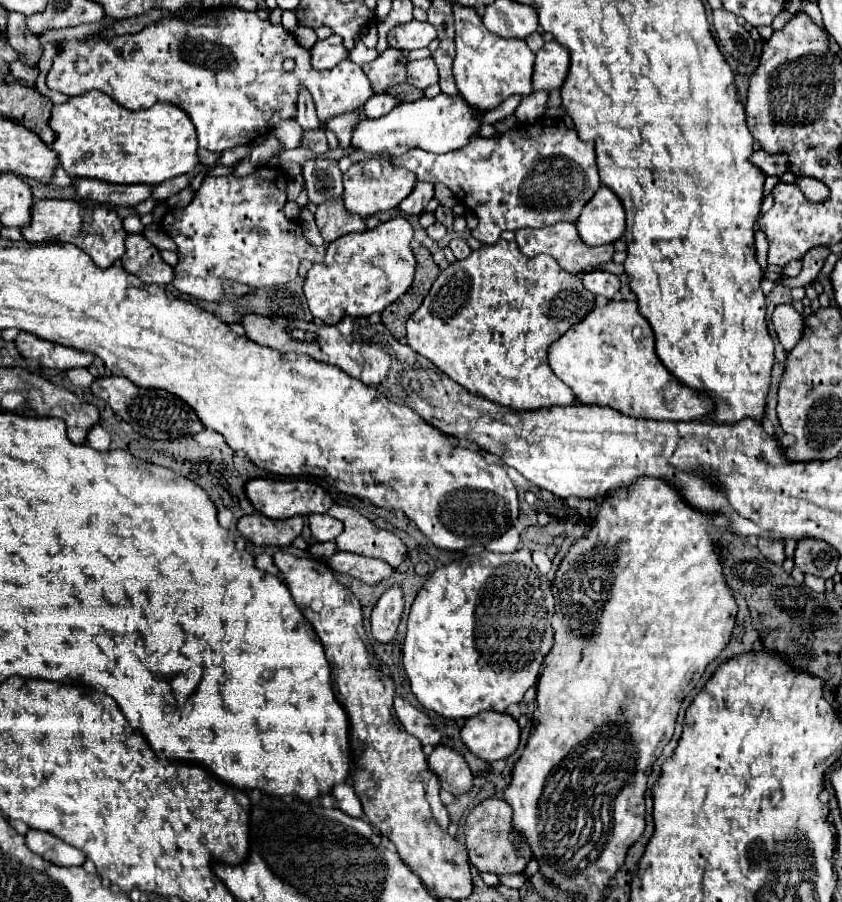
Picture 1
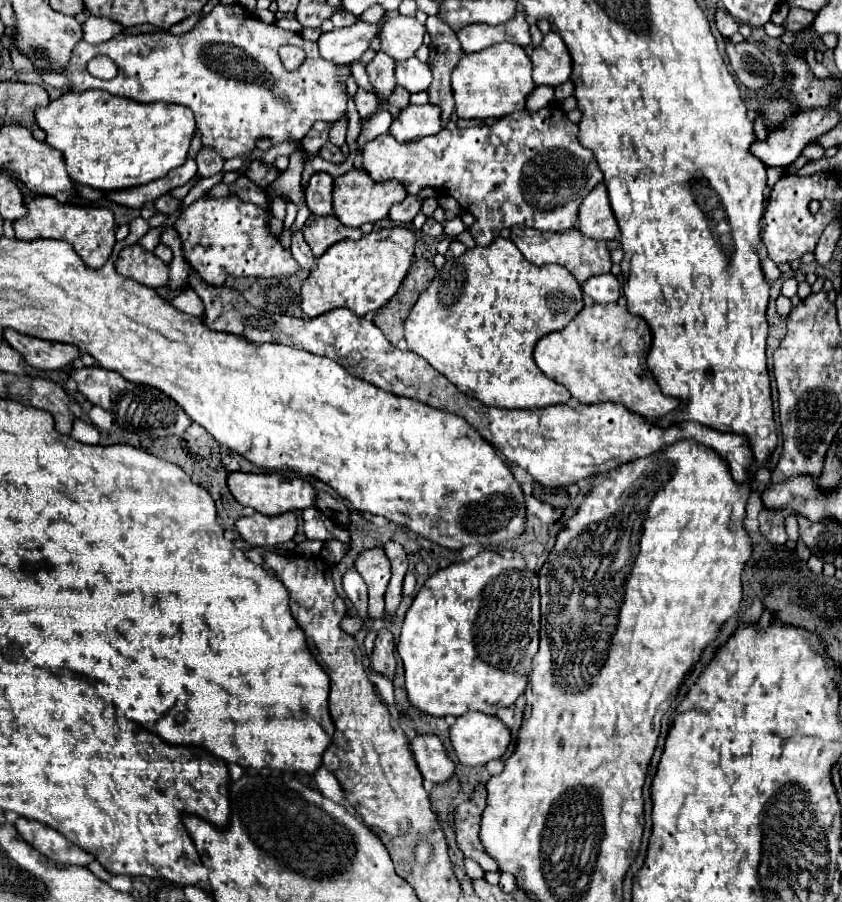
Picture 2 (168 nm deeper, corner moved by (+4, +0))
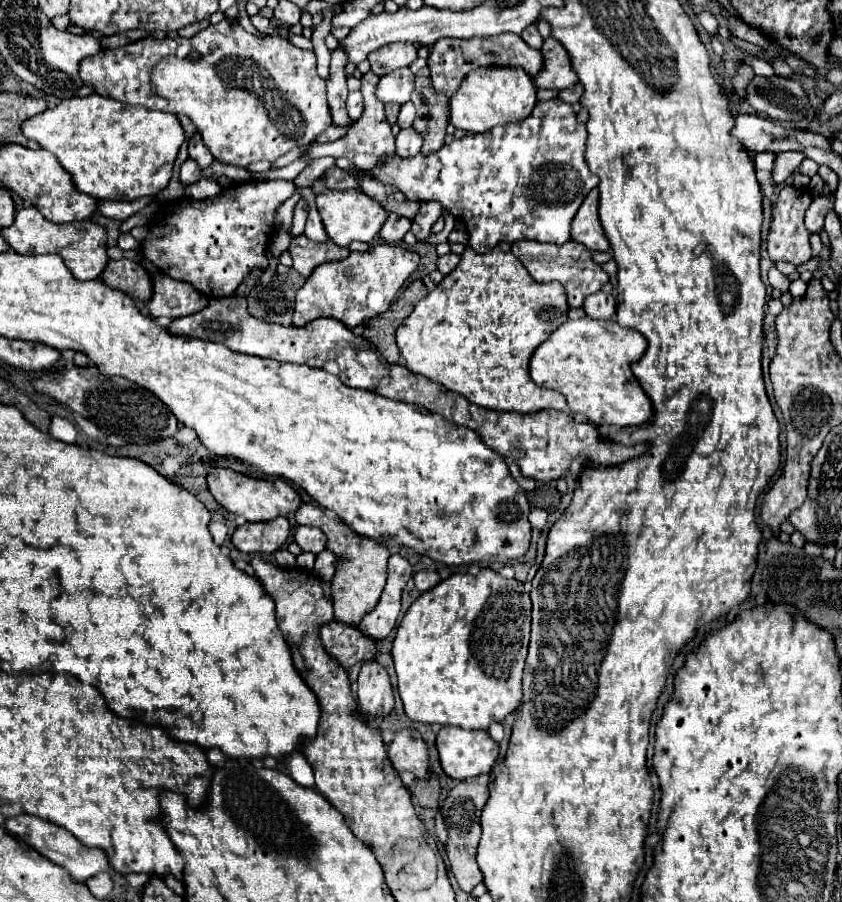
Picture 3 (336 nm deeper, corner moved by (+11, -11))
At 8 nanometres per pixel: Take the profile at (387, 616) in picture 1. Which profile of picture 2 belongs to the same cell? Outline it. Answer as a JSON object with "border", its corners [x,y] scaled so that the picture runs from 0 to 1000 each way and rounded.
{"border":[[[451,697],[447,713],[444,713],[444,724],[442,724],[442,742],[449,746],[461,748],[463,753],[468,751],[470,733],[468,733],[468,708],[463,697]]]}

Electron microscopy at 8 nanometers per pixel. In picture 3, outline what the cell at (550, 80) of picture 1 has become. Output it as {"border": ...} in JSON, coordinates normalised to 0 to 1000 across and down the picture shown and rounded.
{"border":[[[652,40],[643,53],[643,60],[647,64],[645,78],[633,86],[638,98],[678,98],[685,93],[685,82],[681,80],[678,64],[673,55],[662,47],[657,40]]]}

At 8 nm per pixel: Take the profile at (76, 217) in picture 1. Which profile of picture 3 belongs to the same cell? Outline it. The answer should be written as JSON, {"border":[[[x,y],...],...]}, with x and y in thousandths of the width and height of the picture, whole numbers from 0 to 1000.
{"border":[[[25,231],[18,235],[18,246],[11,253],[1,255],[1,262],[11,268],[11,273],[23,282],[70,282],[77,290],[77,295],[87,302],[91,310],[113,310],[125,293],[127,293],[127,257],[122,251],[96,244],[96,246],[82,246],[82,248],[63,248],[53,244],[44,231]]]}

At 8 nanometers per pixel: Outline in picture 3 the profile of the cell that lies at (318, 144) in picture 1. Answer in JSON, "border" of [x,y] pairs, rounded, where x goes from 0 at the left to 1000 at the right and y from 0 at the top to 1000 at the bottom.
{"border":[[[393,186],[393,188],[388,188],[388,206],[393,211],[414,211],[414,208],[424,206],[424,200],[405,186]]]}

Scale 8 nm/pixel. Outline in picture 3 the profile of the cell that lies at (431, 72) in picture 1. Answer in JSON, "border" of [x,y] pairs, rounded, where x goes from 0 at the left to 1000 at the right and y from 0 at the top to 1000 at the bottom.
{"border":[[[476,75],[476,78],[467,78],[464,82],[452,84],[445,104],[455,115],[460,115],[460,113],[481,115],[488,111],[490,100],[493,100],[490,80],[486,75]]]}

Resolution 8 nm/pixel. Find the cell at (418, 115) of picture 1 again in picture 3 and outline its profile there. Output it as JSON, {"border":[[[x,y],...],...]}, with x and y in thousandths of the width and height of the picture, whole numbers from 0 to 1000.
{"border":[[[481,142],[471,151],[471,173],[495,173],[500,166],[500,151],[490,142]]]}

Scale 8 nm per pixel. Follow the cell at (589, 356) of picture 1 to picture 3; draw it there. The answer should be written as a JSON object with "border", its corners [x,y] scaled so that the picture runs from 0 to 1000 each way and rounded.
{"border":[[[692,350],[688,355],[673,355],[666,359],[631,395],[628,412],[638,428],[643,430],[657,430],[666,435],[673,441],[676,455],[681,461],[688,461],[707,472],[757,472],[766,470],[776,461],[773,446],[764,430],[759,428],[757,419],[749,412],[749,404],[757,401],[768,388],[768,377],[757,366],[740,364],[733,359],[733,355],[704,355],[700,350]]]}

